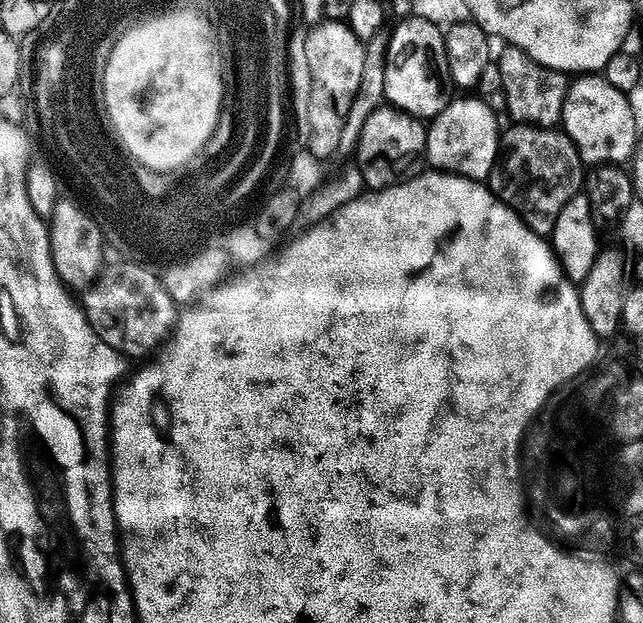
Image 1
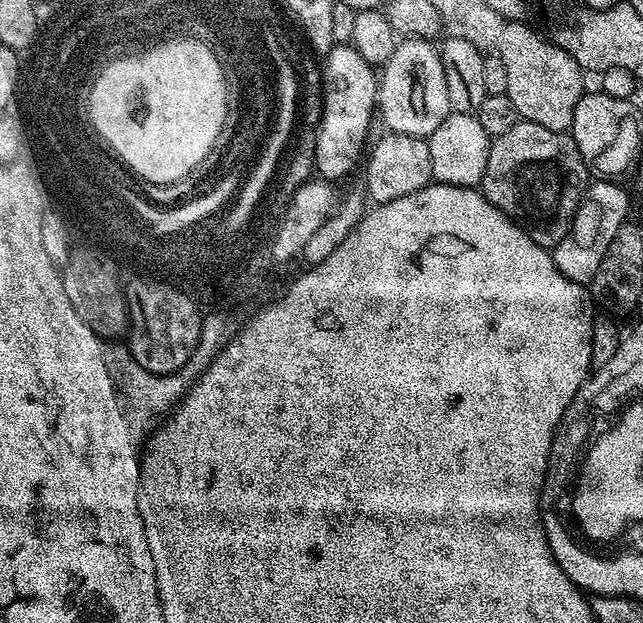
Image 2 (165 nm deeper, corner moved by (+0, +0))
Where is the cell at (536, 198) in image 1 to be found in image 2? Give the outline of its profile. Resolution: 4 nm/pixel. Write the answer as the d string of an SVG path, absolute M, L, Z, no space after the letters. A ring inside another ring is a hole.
M520 120L512 129L489 143L486 174L480 179L479 187L484 199L489 200L498 211L519 224L520 229L534 243L551 250L557 248L562 238L566 238L566 234L572 229L576 211L586 195L589 183L588 167L584 165L582 154L568 132L546 130L546 126Z

